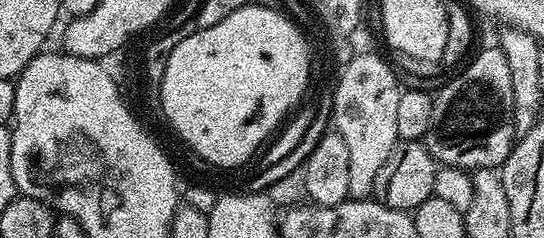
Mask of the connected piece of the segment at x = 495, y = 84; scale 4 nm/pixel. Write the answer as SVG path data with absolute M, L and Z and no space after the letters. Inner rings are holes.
M496 44L482 51L466 66L459 71L461 74L457 78L450 79L440 91L435 91L430 128L422 141L440 166L457 166L469 172L482 168L494 170L504 165L517 137L510 67Z

